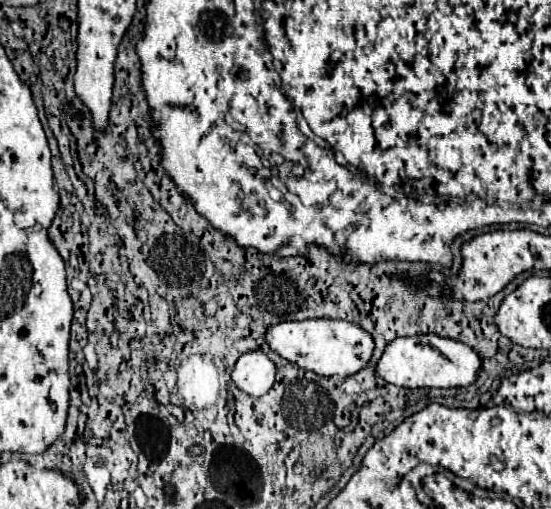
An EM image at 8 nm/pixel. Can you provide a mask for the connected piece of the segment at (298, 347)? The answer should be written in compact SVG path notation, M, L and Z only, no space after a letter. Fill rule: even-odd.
M317 318L305 322L281 322L277 326L271 326L265 338L271 350L275 350L281 358L291 360L297 366L319 376L353 376L367 366L375 350L373 336L361 326L347 320Z

